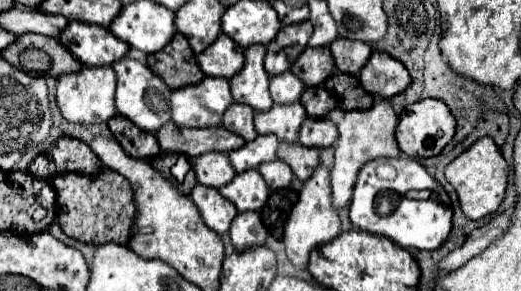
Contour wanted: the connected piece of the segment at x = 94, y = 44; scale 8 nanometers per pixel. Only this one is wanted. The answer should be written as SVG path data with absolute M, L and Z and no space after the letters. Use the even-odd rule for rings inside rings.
M71 21L59 41L85 65L103 67L127 57L129 45L117 39L109 29L101 25L89 25L81 21Z

